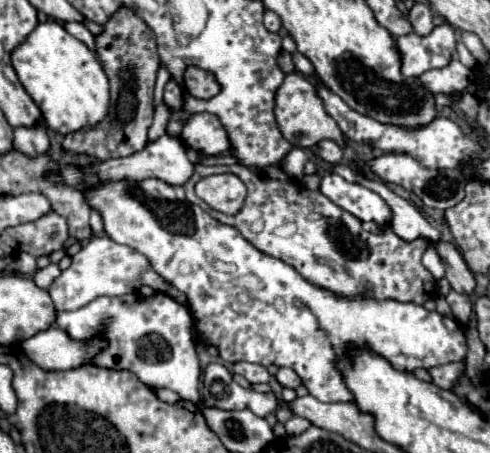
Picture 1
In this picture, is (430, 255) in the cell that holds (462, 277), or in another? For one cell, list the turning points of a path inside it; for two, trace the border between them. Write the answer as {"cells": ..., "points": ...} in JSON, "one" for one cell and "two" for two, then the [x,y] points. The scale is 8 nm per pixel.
{"cells":"two","points":[[434,246],[435,249],[438,251],[440,258],[442,259],[442,264],[445,268],[445,277]]}

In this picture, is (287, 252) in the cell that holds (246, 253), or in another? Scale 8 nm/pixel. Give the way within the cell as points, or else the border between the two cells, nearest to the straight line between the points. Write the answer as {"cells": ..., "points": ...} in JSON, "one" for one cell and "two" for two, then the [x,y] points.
{"cells":"two","points":[[209,214],[218,222],[237,228],[240,234],[260,252],[264,252],[268,256],[273,256],[293,266],[306,282],[327,290]]}

